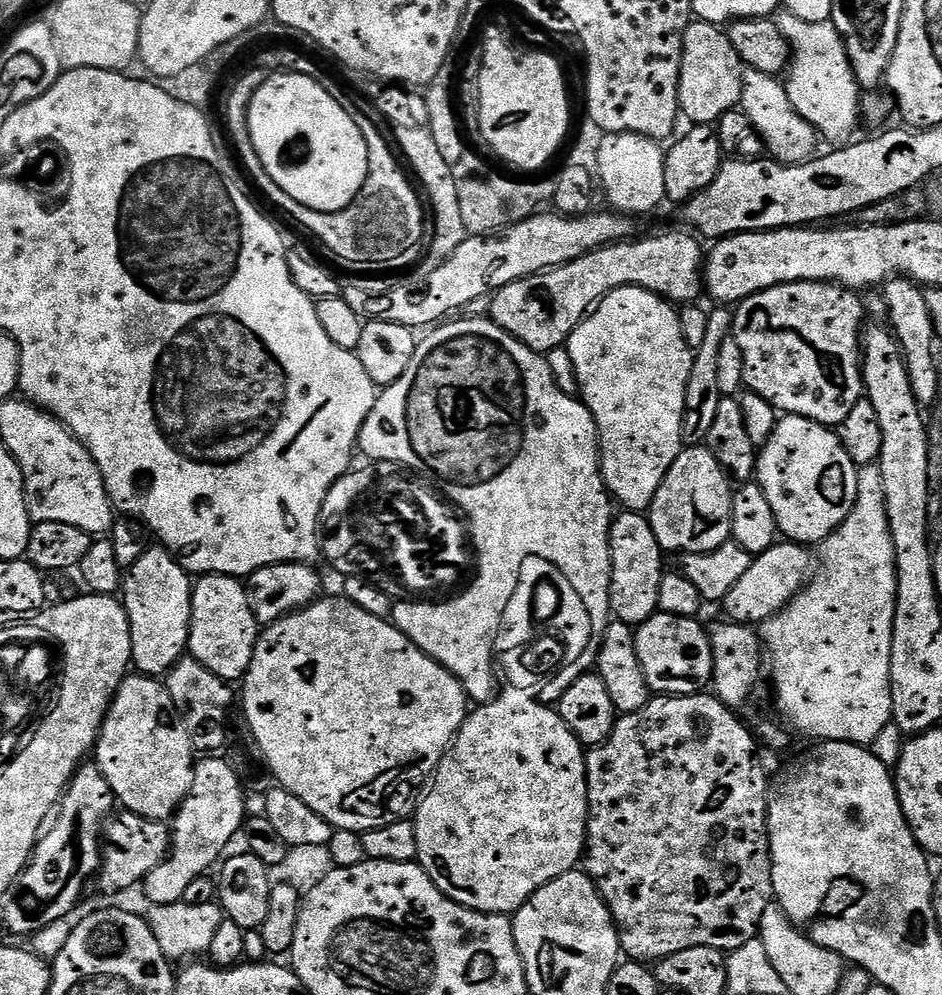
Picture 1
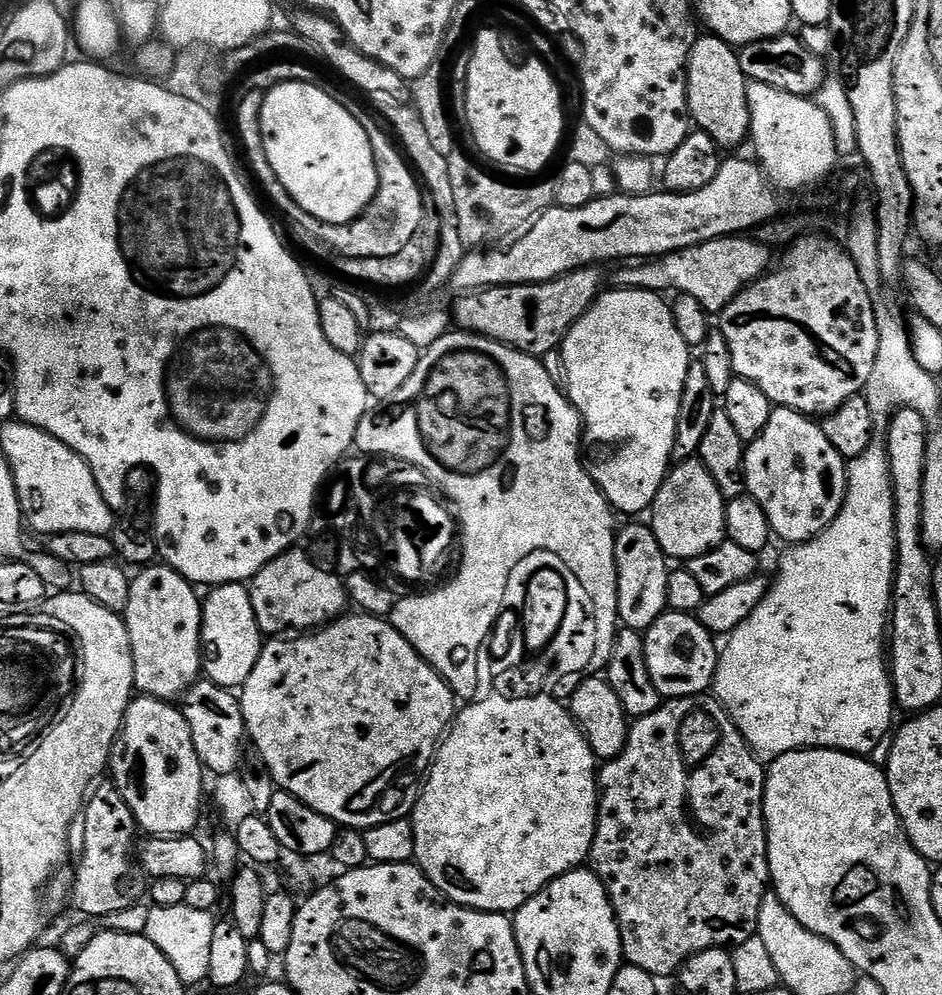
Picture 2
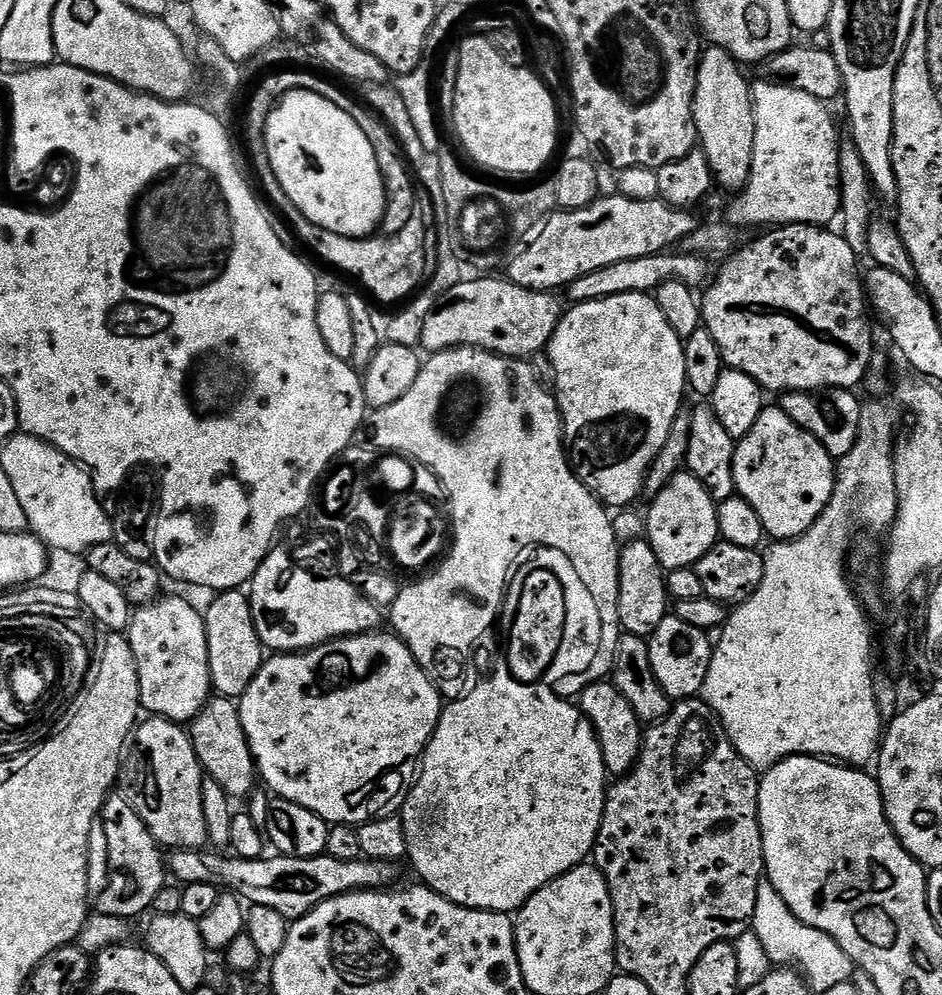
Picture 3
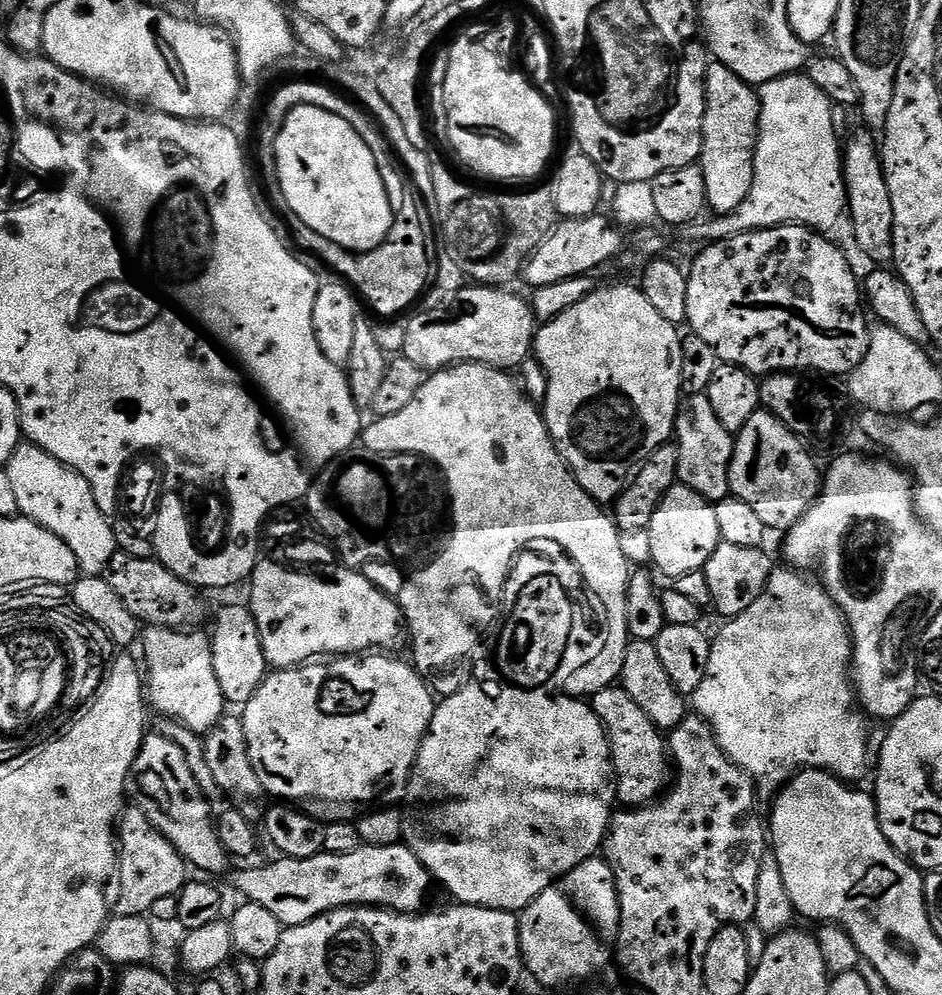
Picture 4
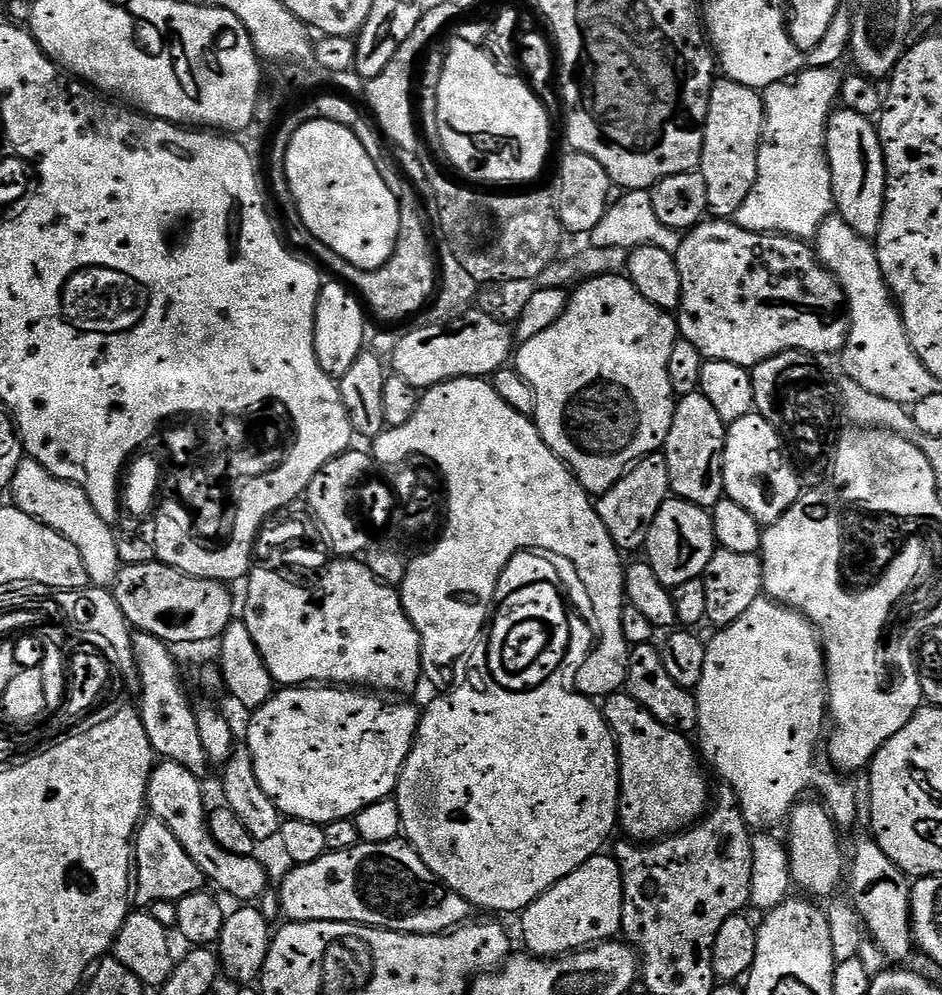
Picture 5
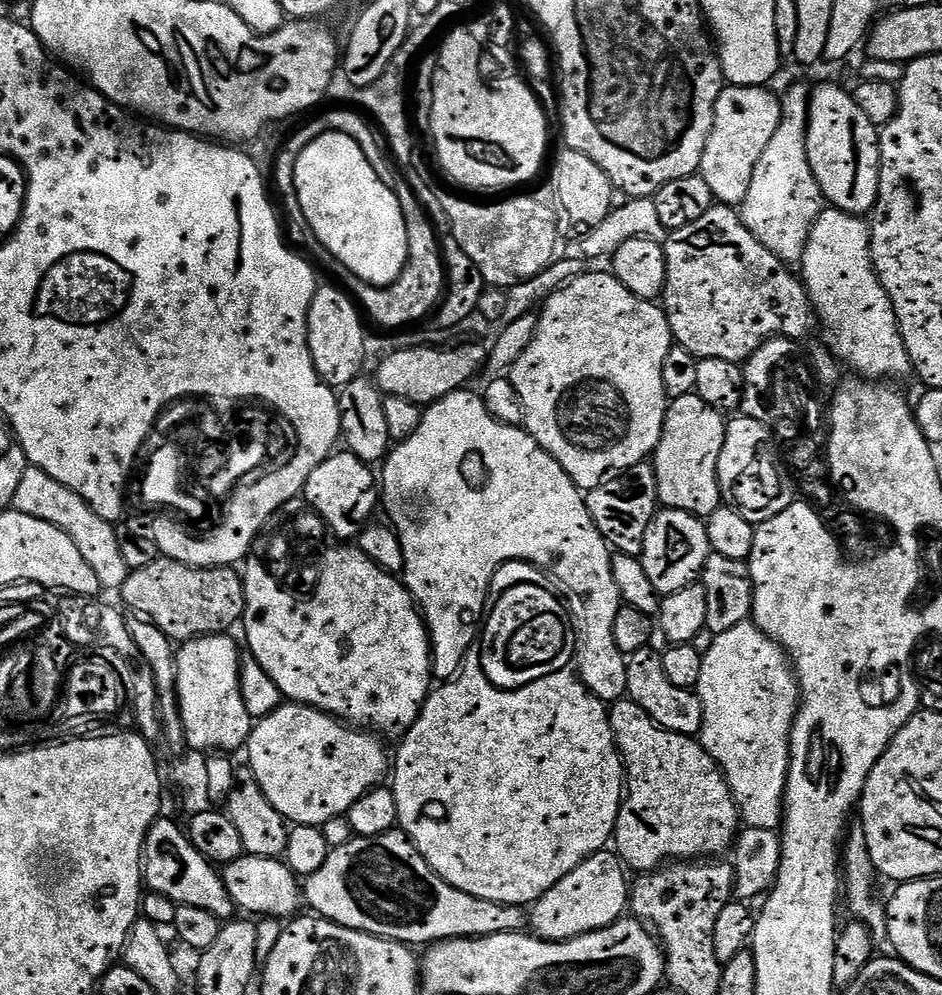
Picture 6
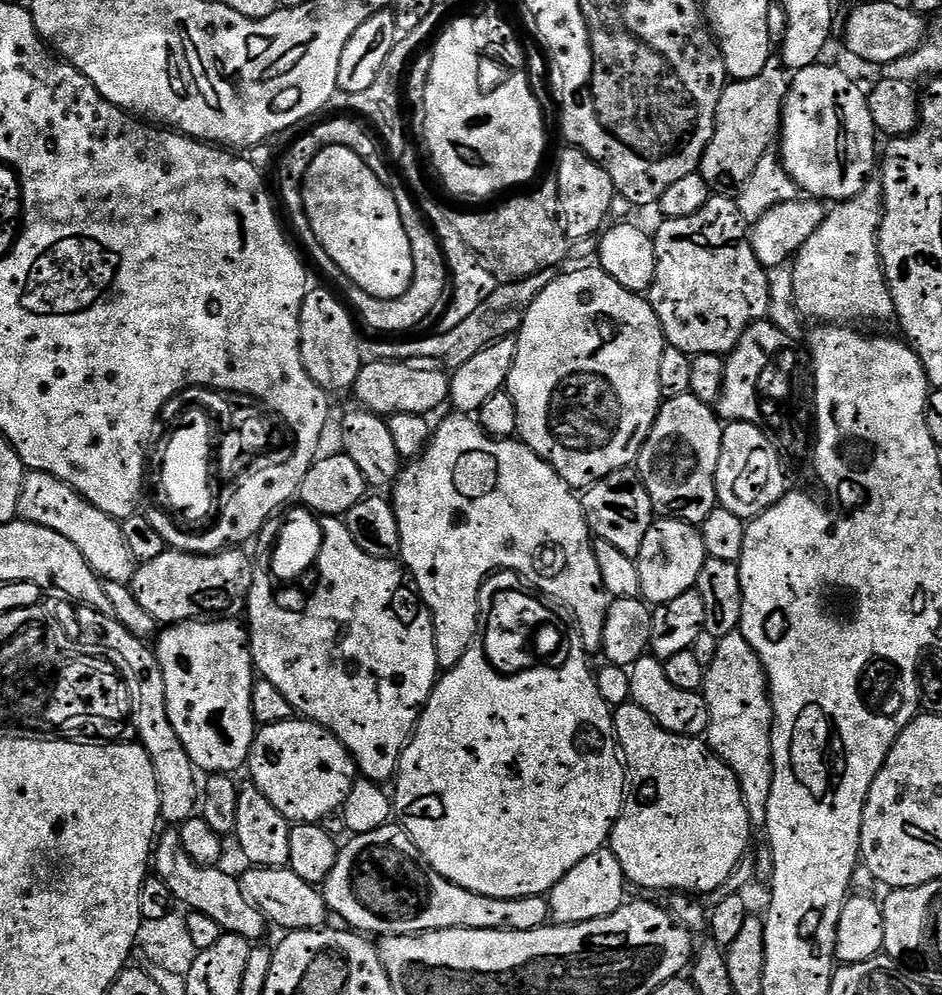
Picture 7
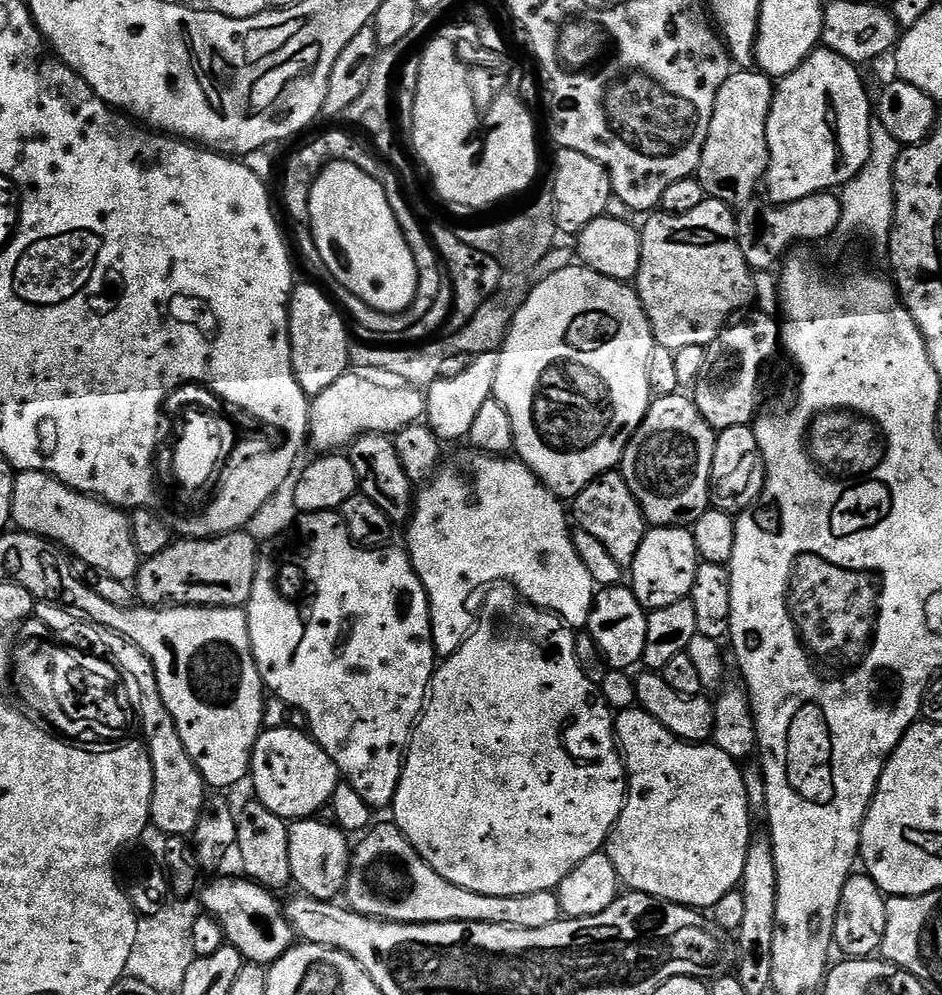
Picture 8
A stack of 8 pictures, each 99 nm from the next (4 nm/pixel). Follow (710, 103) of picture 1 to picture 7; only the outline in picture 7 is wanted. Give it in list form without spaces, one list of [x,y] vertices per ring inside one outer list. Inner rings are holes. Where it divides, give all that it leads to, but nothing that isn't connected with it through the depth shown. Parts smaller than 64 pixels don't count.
[[[772,58],[756,77],[725,84],[716,111],[716,128],[698,169],[709,189],[724,194],[732,190],[728,188],[740,188],[743,184],[745,187],[751,181],[758,158],[769,155],[768,147],[777,143],[789,83],[790,76],[783,63]]]

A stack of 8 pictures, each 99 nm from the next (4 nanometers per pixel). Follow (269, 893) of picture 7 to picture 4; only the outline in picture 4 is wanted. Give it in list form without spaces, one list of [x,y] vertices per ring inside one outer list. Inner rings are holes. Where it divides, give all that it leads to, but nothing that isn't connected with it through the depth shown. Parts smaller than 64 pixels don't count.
[[[159,734],[145,735],[138,758],[132,763],[132,776],[134,788],[136,784],[135,803],[144,811],[149,822],[180,851],[185,861],[200,871],[197,873],[209,877],[220,876],[224,871],[227,873],[230,857],[216,833],[213,809],[198,782],[194,782],[194,774],[190,774],[190,766],[186,766],[182,750],[178,750],[170,738]]]

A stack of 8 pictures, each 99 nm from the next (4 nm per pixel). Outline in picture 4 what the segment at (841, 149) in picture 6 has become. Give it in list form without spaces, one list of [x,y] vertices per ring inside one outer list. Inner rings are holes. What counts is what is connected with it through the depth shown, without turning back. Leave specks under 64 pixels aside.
[[[863,130],[853,138],[842,152],[842,163],[844,166],[844,185],[848,187],[848,203],[846,205],[847,215],[852,215],[852,232],[856,235],[856,244],[860,252],[868,260],[873,260],[873,265],[884,266],[892,258],[892,231],[894,230],[894,210],[890,206],[890,190],[886,186],[884,177],[884,165],[878,151],[878,140],[871,131]]]

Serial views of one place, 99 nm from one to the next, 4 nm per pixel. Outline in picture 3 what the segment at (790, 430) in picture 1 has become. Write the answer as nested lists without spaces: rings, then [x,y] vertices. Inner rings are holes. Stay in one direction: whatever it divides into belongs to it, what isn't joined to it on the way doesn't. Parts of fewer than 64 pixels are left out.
[[[766,406],[762,410],[762,414],[758,414],[758,422],[754,422],[750,434],[746,434],[746,438],[742,438],[736,444],[736,453],[734,454],[732,469],[734,470],[734,482],[736,483],[737,493],[746,502],[750,502],[750,506],[754,506],[754,510],[758,513],[758,518],[762,518],[762,526],[764,527],[765,533],[776,542],[782,540],[797,540],[797,538],[803,536],[806,530],[810,530],[810,526],[814,526],[816,519],[826,510],[826,506],[834,494],[834,486],[836,485],[836,464],[834,463],[832,455],[823,448],[822,442],[820,442],[818,438],[812,437],[806,430],[800,429],[779,406],[773,406],[773,408],[772,406]]]

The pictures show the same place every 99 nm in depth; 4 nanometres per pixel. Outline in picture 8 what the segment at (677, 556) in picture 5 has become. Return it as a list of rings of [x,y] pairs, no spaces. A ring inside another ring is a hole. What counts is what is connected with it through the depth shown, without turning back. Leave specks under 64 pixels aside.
[[[649,527],[642,538],[642,546],[638,546],[638,554],[630,569],[630,587],[646,610],[674,606],[674,602],[691,597],[694,574],[701,562],[694,538],[687,527]]]

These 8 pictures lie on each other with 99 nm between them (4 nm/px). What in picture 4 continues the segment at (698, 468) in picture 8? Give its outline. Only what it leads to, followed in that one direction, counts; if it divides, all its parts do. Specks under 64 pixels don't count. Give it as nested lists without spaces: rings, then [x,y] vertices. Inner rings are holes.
[[[708,395],[684,396],[681,399],[680,409],[676,412],[674,443],[678,450],[677,481],[709,502],[725,500],[732,491],[730,466],[734,436],[726,430],[726,426],[722,426],[722,422],[718,422]]]

